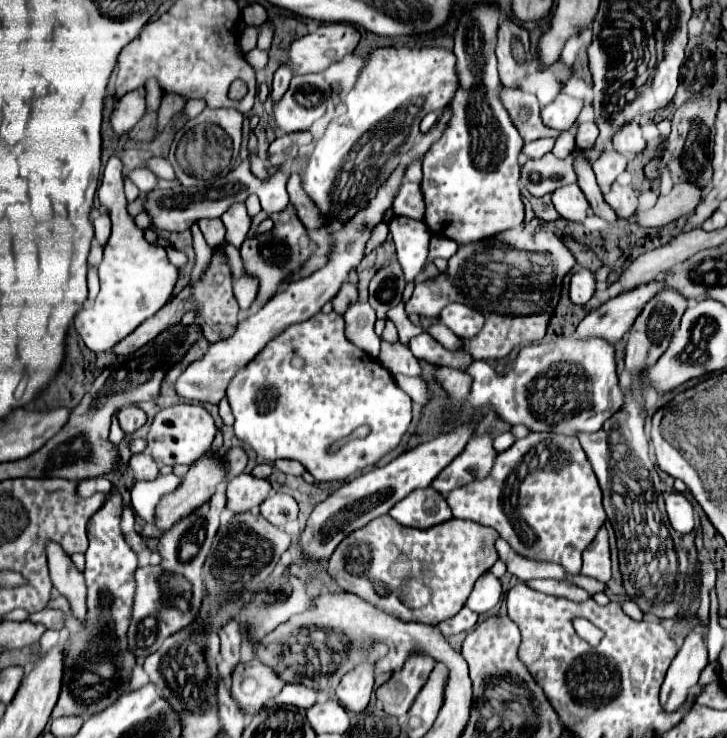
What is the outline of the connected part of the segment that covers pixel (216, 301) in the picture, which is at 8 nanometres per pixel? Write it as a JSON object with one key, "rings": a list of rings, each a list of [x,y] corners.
{"rings":[[[216,250],[214,258],[208,266],[208,270],[202,274],[200,282],[186,286],[178,296],[174,296],[162,310],[160,314],[148,318],[148,322],[144,322],[144,326],[140,326],[140,330],[136,330],[136,334],[130,334],[128,338],[124,338],[124,342],[118,342],[112,352],[116,356],[128,356],[134,354],[138,348],[142,348],[144,344],[148,344],[150,340],[154,340],[162,330],[166,330],[170,324],[178,324],[180,318],[188,312],[188,310],[196,310],[198,318],[196,322],[200,322],[200,326],[204,328],[204,338],[210,342],[218,342],[220,338],[228,338],[228,334],[232,334],[236,330],[236,322],[240,316],[240,308],[236,304],[236,298],[232,294],[232,284],[234,278],[230,274],[230,268],[226,264],[226,258]]]}

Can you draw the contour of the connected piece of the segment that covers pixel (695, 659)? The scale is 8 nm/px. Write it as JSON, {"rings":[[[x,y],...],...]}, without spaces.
{"rings":[[[692,630],[676,658],[672,660],[672,666],[668,668],[666,680],[660,690],[660,704],[666,712],[674,714],[682,708],[686,702],[686,696],[692,686],[698,684],[700,672],[708,664],[708,650],[706,640],[700,630]]]}

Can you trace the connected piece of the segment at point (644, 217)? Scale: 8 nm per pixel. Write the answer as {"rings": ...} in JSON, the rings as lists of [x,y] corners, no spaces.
{"rings":[[[680,182],[672,188],[672,192],[668,196],[660,196],[658,202],[636,214],[636,222],[642,228],[660,228],[666,226],[682,216],[686,216],[688,212],[692,212],[698,202],[702,200],[702,188],[694,182]]]}

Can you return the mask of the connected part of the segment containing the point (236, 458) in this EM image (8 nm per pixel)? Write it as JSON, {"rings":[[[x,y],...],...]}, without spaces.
{"rings":[[[232,448],[232,450],[228,450],[226,462],[228,462],[228,478],[238,476],[244,472],[244,468],[248,464],[248,452],[244,448]]]}

